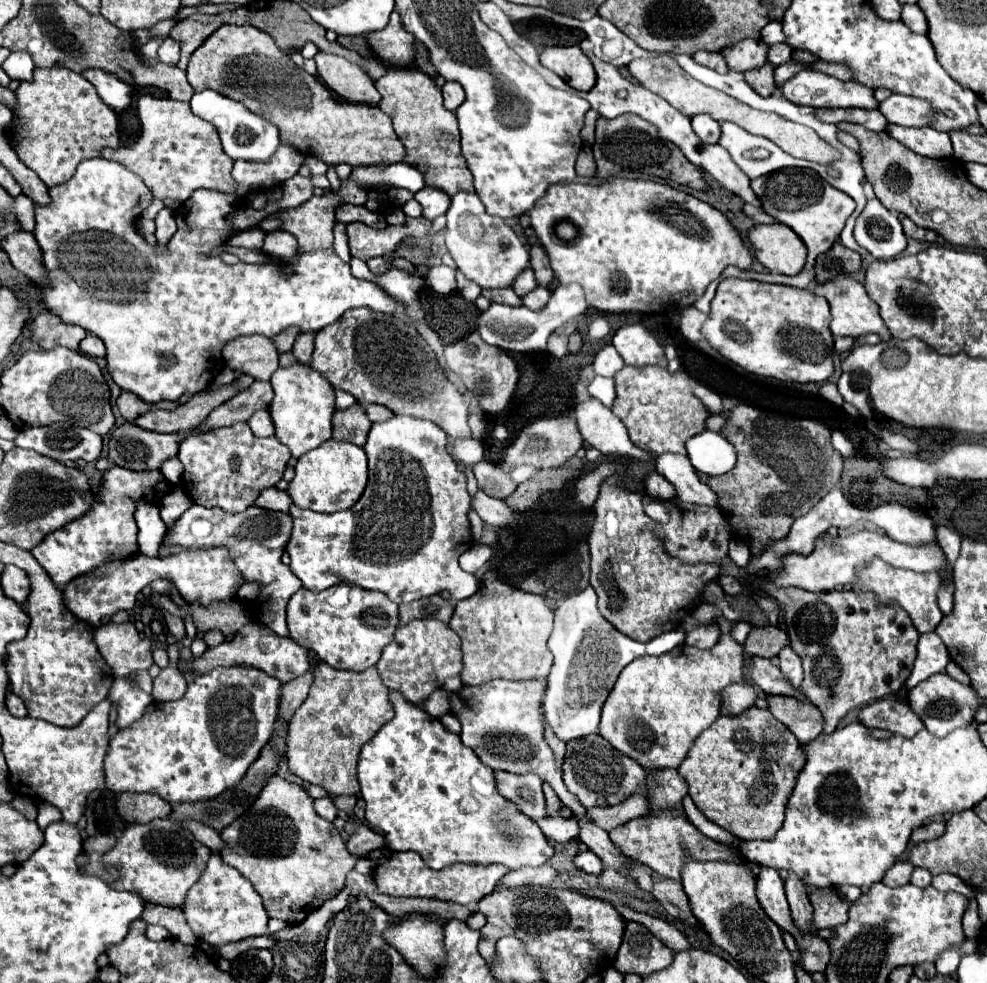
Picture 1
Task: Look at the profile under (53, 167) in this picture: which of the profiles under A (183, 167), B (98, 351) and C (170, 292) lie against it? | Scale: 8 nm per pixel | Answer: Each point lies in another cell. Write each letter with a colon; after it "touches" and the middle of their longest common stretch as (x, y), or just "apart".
A: touches (107, 147)
B: apart
C: touches (74, 171)

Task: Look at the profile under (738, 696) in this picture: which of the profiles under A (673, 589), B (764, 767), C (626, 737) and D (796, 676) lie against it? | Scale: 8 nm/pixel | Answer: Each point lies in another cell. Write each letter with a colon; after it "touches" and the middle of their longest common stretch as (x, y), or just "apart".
A: apart
B: touches (742, 712)
C: touches (742, 676)
D: apart

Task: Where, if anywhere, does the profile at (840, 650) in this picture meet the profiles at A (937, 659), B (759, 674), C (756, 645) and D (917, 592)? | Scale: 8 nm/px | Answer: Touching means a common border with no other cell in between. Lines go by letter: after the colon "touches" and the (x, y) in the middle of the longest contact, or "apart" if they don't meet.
A: touches (914, 660)
B: touches (803, 693)
C: touches (788, 637)
D: touches (886, 605)

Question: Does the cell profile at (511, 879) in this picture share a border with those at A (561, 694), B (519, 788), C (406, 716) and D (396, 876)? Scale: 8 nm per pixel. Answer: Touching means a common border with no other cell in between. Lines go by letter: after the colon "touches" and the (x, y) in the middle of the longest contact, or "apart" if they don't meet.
A: apart
B: apart
C: touches (529, 866)
D: touches (502, 877)

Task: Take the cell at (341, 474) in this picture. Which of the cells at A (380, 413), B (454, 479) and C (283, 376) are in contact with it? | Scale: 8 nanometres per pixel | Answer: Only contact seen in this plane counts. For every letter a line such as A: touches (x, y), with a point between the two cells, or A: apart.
A: apart
B: touches (343, 509)
C: touches (314, 448)

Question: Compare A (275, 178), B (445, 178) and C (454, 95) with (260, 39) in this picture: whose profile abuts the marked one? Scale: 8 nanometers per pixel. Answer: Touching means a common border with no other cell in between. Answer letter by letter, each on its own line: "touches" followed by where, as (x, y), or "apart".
A: touches (294, 148)
B: touches (394, 130)
C: apart

